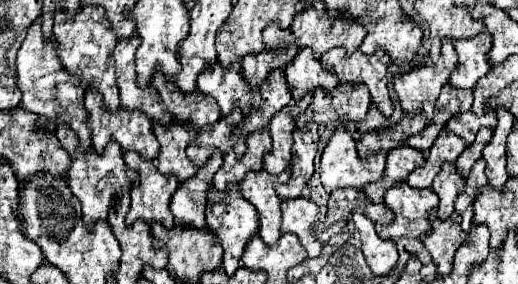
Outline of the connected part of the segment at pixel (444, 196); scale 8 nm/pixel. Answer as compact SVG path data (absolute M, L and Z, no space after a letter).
M451 162L443 164L443 168L439 170L439 174L433 180L431 190L439 196L439 206L437 206L437 216L441 220L449 218L453 212L453 202L457 198L457 192L463 190L465 186L465 178L461 178L455 170L455 166Z

